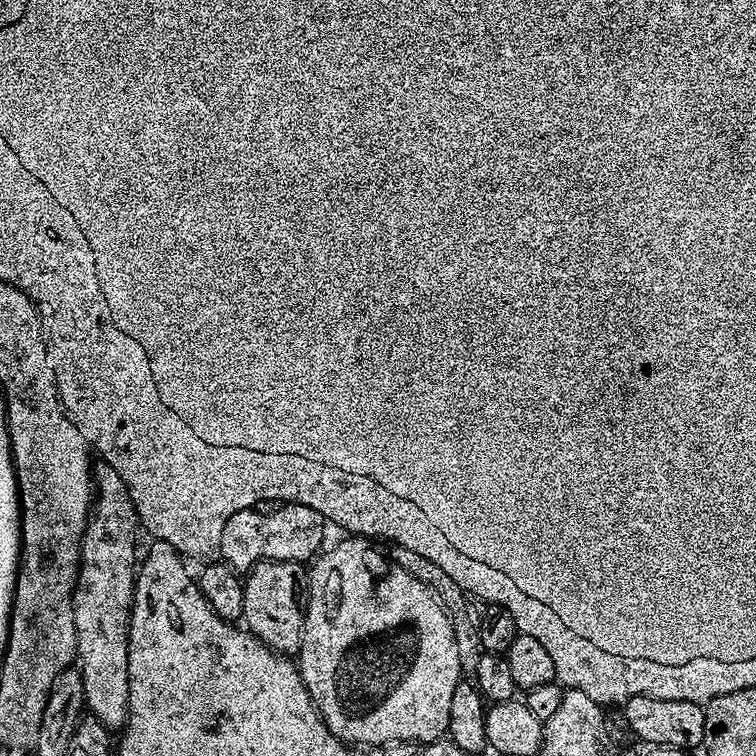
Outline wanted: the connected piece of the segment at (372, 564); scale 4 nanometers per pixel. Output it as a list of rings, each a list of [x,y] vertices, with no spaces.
[[[344,539],[329,552],[321,551],[306,576],[303,634],[296,655],[300,680],[330,734],[344,746],[437,743],[448,731],[450,698],[462,683],[450,618],[440,597],[399,559],[383,556],[371,539]]]

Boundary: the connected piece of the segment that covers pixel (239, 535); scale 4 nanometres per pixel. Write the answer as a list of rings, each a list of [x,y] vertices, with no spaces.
[[[281,503],[273,512],[260,512],[264,510],[253,510],[243,508],[240,512],[235,512],[226,522],[226,526],[222,526],[222,542],[218,553],[219,559],[227,564],[229,568],[237,573],[244,574],[261,564],[263,560],[290,560],[293,562],[311,561],[314,554],[321,551],[320,543],[324,540],[324,528],[326,529],[326,521],[323,516],[319,516],[316,512],[310,510],[310,506],[302,506],[301,504],[285,504]]]

